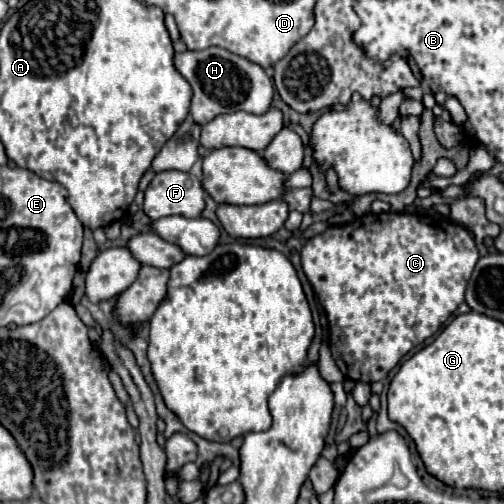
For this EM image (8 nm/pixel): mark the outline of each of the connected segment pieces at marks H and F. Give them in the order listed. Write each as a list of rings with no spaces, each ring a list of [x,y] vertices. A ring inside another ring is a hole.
[[[206,48],[200,52],[188,50],[182,54],[176,54],[174,64],[176,64],[176,70],[190,82],[194,90],[190,114],[200,126],[210,122],[218,114],[228,114],[236,110],[244,110],[250,114],[264,114],[272,104],[274,84],[266,76],[264,68],[224,48]]]
[[[158,172],[144,192],[142,208],[152,220],[174,214],[198,218],[204,210],[204,188],[200,180],[188,172]]]

